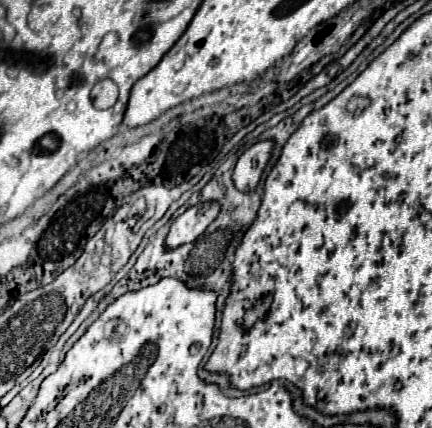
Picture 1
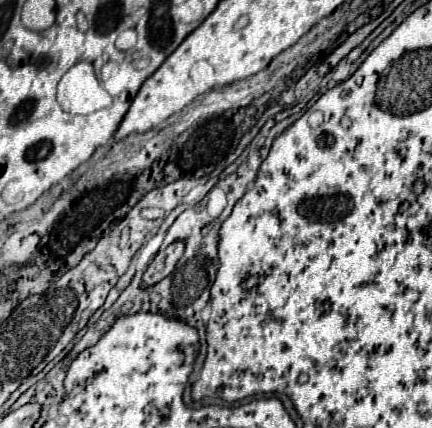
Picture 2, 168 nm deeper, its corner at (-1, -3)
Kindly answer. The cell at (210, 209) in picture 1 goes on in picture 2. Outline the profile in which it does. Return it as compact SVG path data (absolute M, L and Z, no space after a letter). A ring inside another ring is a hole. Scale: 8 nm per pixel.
M175 241L173 245L169 245L161 253L157 253L157 257L153 259L153 263L147 267L147 271L143 275L141 287L143 289L153 287L155 283L159 283L167 275L171 275L173 269L175 269L175 265L177 265L177 261L181 259L181 255L183 255L183 243L181 241Z

